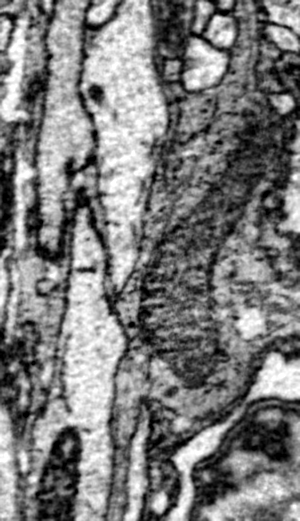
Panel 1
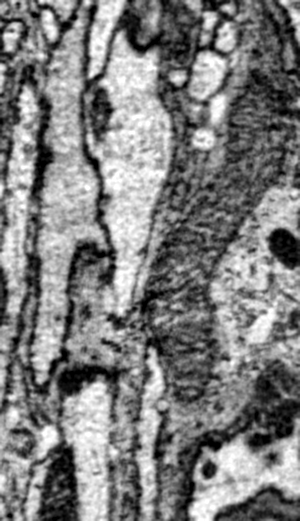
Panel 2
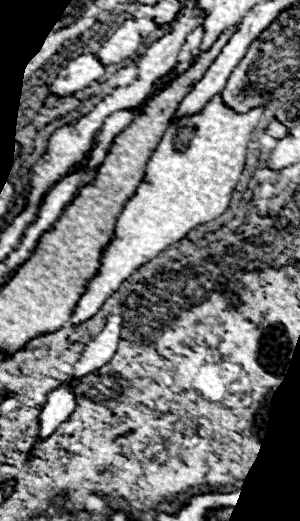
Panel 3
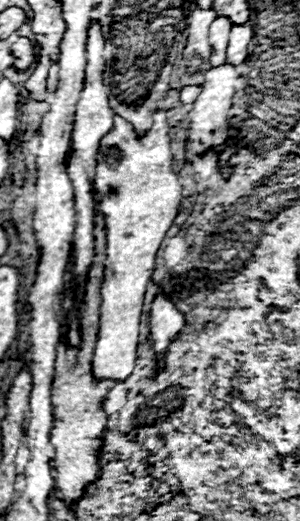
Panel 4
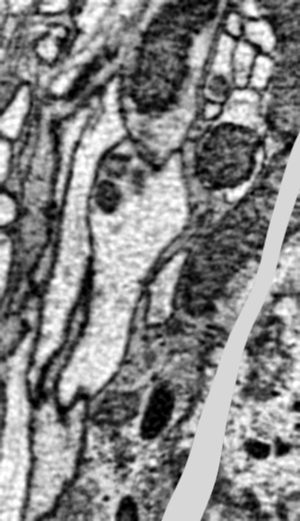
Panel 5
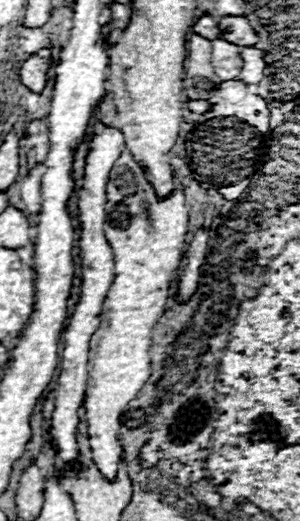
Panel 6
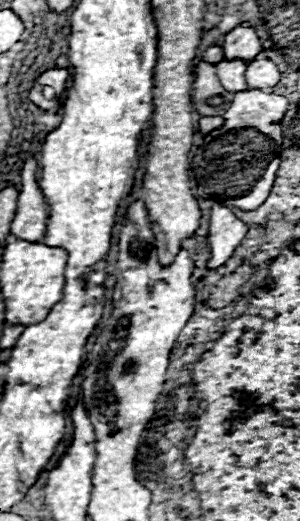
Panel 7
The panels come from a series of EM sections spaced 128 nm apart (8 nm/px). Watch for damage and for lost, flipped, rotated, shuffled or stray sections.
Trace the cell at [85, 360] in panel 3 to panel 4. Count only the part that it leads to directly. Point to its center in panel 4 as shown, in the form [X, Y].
[167, 321]

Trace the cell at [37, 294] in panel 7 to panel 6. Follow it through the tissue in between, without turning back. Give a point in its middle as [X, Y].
[1, 297]

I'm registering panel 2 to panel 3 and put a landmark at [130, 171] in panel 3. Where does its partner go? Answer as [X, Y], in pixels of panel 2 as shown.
[84, 198]

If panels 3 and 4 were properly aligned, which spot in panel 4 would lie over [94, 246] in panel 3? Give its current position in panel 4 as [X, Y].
[100, 282]

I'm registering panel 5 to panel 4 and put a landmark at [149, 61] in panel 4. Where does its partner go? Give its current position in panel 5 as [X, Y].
[174, 62]

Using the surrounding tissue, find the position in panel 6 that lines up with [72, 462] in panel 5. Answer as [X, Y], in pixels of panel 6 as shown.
[109, 470]

